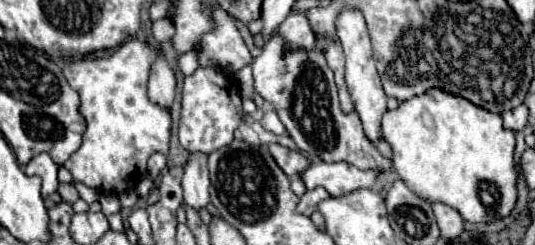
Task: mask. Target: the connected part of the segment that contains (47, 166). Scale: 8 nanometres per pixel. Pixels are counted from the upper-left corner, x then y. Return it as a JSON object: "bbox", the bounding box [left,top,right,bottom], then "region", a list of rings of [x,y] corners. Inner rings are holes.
{"bbox":[24,153,58,197],"region":[[[38,153],[30,159],[30,163],[24,167],[26,175],[38,175],[42,179],[42,197],[48,197],[58,187],[58,165],[52,161],[48,153]]]}

